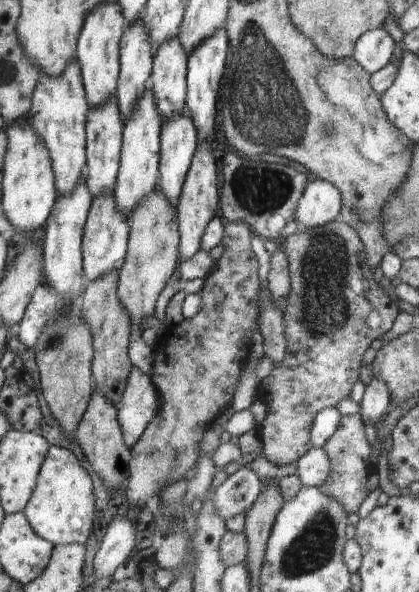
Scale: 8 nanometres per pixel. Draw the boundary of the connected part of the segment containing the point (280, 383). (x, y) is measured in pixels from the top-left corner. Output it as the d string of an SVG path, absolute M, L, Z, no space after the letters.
M336 218L332 223L325 224L324 226L312 227L309 229L298 230L296 233L290 235L282 242L283 249L287 254L289 262L289 277L291 282L290 292L288 293L287 303L283 308L283 316L285 323L285 335L288 341L286 347L286 354L284 358L273 367L272 372L259 383L257 388L256 400L264 403L269 409L266 418L260 424L260 438L263 444L263 456L276 464L277 466L286 466L291 462L296 462L305 455L310 448L314 448L312 444L312 423L314 416L316 416L324 408L328 406L335 407L342 398L348 398L354 382L358 380L358 370L360 370L360 364L362 364L362 358L364 358L364 352L366 348L370 346L370 342L374 342L376 338L380 338L382 334L386 334L390 328L392 328L392 322L394 318L398 316L398 306L390 300L390 296L386 294L384 287L380 288L374 278L372 278L372 272L368 268L368 253L365 251L365 243L358 236L355 229L350 228L344 221Z

